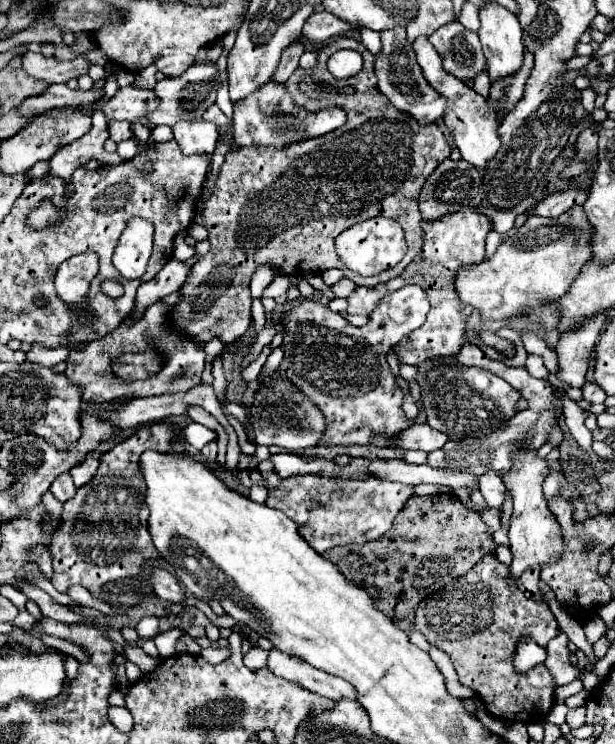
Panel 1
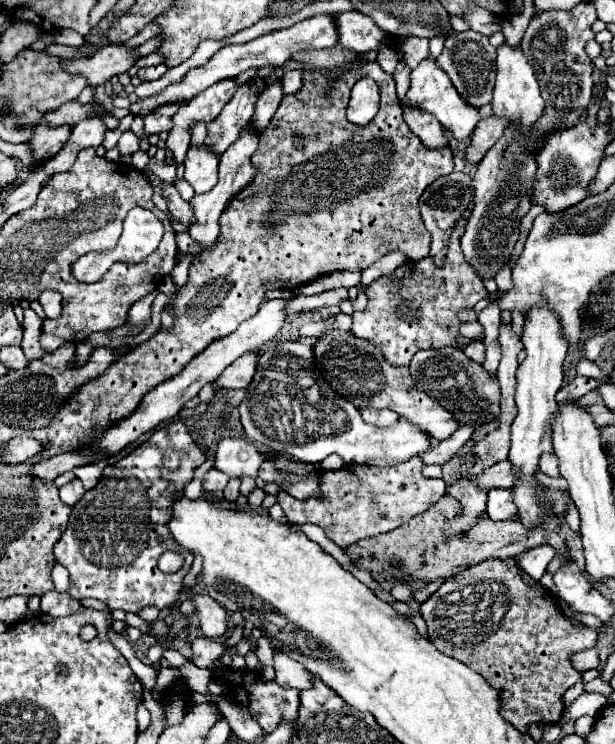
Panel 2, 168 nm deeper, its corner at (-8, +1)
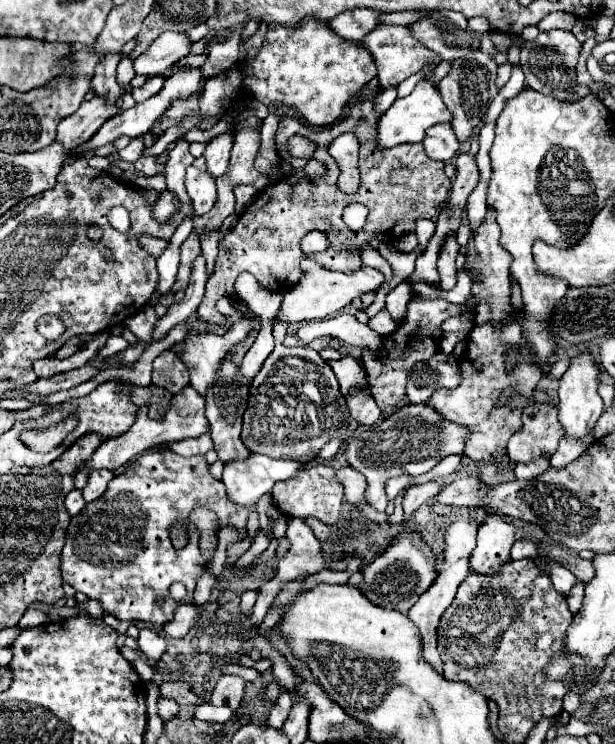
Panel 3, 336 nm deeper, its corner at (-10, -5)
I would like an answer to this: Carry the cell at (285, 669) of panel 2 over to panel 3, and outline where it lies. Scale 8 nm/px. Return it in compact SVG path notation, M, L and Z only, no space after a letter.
M280 693L278 701L274 703L274 707L270 709L270 713L268 713L268 717L266 717L266 725L268 725L268 727L282 727L284 721L286 721L286 717L288 717L290 707L292 707L290 695L288 695L288 693Z

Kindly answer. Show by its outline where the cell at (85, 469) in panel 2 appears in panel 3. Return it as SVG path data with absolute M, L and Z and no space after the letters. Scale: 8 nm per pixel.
M108 469L94 471L94 473L90 475L88 485L82 489L84 499L86 499L88 503L90 503L90 501L100 499L100 497L102 497L102 493L106 491L106 487L108 487L108 483L110 483L110 479L112 479L112 477L114 477L114 473L112 473L112 471L108 471Z

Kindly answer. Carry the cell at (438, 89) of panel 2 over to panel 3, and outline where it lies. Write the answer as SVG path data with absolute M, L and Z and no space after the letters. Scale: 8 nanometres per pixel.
M420 81L416 83L414 91L404 97L404 99L396 99L394 105L378 119L378 125L376 125L376 149L388 149L388 147L394 147L394 145L400 145L400 143L420 143L424 137L426 137L426 129L436 125L436 123L450 123L450 117L452 113L444 107L442 99L440 99L440 93L432 87L430 81Z

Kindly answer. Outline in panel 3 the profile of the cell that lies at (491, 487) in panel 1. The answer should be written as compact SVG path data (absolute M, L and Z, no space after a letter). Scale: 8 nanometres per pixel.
M490 513L486 523L478 529L478 541L470 555L470 571L480 575L496 575L500 567L510 561L510 547L514 543L514 525L504 515Z

